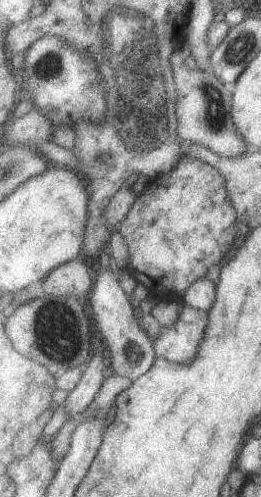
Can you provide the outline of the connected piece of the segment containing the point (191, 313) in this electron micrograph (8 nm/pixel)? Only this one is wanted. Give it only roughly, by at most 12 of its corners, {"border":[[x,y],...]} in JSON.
{"border":[[186,304],[177,323],[163,326],[158,355],[196,360],[210,312]]}

